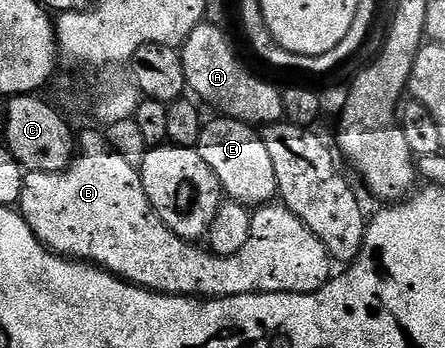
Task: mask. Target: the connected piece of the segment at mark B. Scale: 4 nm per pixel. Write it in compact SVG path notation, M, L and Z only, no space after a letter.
M88 130L84 135L82 133L79 135L78 153L72 159L67 170L62 172L38 172L33 170L25 173L18 203L18 213L26 220L26 224L34 232L34 236L38 236L40 243L48 247L53 254L62 254L65 258L75 258L81 262L91 262L93 266L99 266L101 270L106 270L109 274L115 274L116 277L123 278L124 281L130 282L134 286L141 286L144 290L154 290L157 294L199 296L206 299L229 298L230 296L242 296L243 294L309 294L322 289L334 274L334 263L328 257L328 249L324 247L322 240L318 240L318 236L314 236L314 232L310 232L310 228L306 228L306 224L302 224L302 220L298 220L298 216L294 216L294 212L287 210L283 204L269 204L259 207L252 215L250 240L246 240L242 252L238 252L229 258L219 258L217 254L213 254L199 245L184 242L178 236L174 236L174 232L170 232L170 228L166 228L166 224L162 224L160 217L152 210L150 200L146 196L146 188L142 188L139 169L128 164L120 154L116 153L108 145L105 141L105 135L100 130L99 132Z

